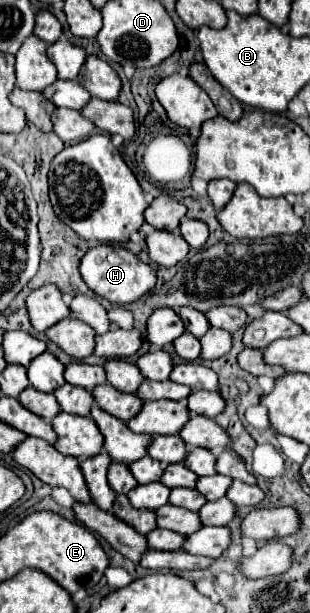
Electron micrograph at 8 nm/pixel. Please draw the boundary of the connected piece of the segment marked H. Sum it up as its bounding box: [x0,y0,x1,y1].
[79,244,157,304]

